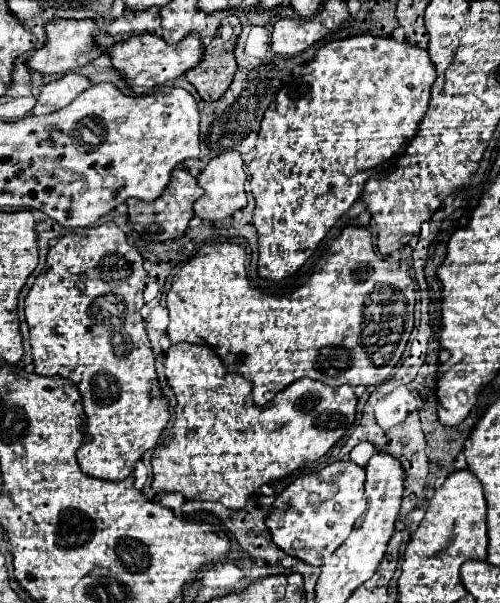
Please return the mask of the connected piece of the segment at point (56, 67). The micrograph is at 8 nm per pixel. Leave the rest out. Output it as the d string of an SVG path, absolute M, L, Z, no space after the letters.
M50 19L46 23L46 43L42 49L38 49L32 57L26 59L26 65L32 71L44 73L44 75L52 75L52 73L68 73L74 71L76 67L82 67L90 61L94 61L96 57L100 57L104 51L94 43L94 33L96 23L92 19L82 19L82 21L74 21L74 19Z

